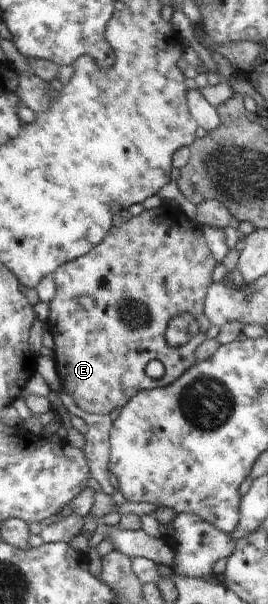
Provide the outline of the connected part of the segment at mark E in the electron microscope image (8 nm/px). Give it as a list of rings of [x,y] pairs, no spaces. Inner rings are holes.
[[[165,202],[154,209],[145,209],[141,214],[136,216],[133,215],[130,220],[127,220],[127,222],[121,224],[119,227],[112,226],[107,236],[99,244],[91,248],[89,252],[86,252],[83,256],[77,257],[75,260],[63,263],[53,273],[56,293],[53,300],[48,304],[50,309],[46,322],[48,332],[51,334],[55,344],[54,359],[57,374],[60,378],[62,388],[65,388],[65,390],[69,392],[66,401],[70,399],[81,410],[93,414],[109,415],[111,410],[121,410],[123,406],[131,400],[131,397],[135,396],[139,391],[169,386],[169,384],[175,382],[175,380],[197,362],[196,356],[194,355],[195,349],[207,339],[207,330],[212,326],[211,322],[208,320],[208,316],[204,313],[204,300],[206,299],[206,292],[212,283],[211,274],[218,265],[215,257],[211,254],[207,246],[201,229],[199,224],[193,222],[185,215],[180,206],[171,206]],[[182,312],[193,314],[196,321],[199,323],[200,331],[186,345],[180,346],[179,348],[173,348],[167,344],[165,329],[167,328],[169,320]],[[155,359],[162,362],[165,367],[165,374],[160,379],[153,379],[145,373],[145,366],[147,366],[147,363]]]

